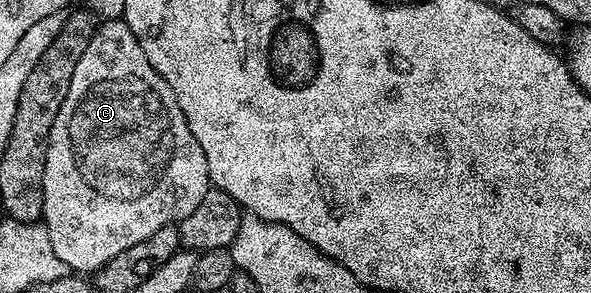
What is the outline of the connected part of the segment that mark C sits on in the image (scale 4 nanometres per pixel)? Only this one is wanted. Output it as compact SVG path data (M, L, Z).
M125 19L102 20L94 29L92 42L88 42L88 50L84 50L80 62L76 62L76 74L72 74L72 86L68 86L68 94L64 98L64 106L60 106L60 114L56 114L56 122L52 122L52 134L48 154L44 162L44 210L42 220L52 240L52 247L57 257L66 262L71 273L93 274L98 272L116 254L124 254L128 246L136 246L136 242L144 242L144 238L152 238L160 226L177 225L188 214L204 202L204 194L212 187L208 174L208 162L204 158L204 150L200 150L200 142L188 130L188 122L184 122L184 114L176 102L176 94L172 94L172 86L148 62L148 54L140 50L140 42L136 42L136 34L125 22Z

